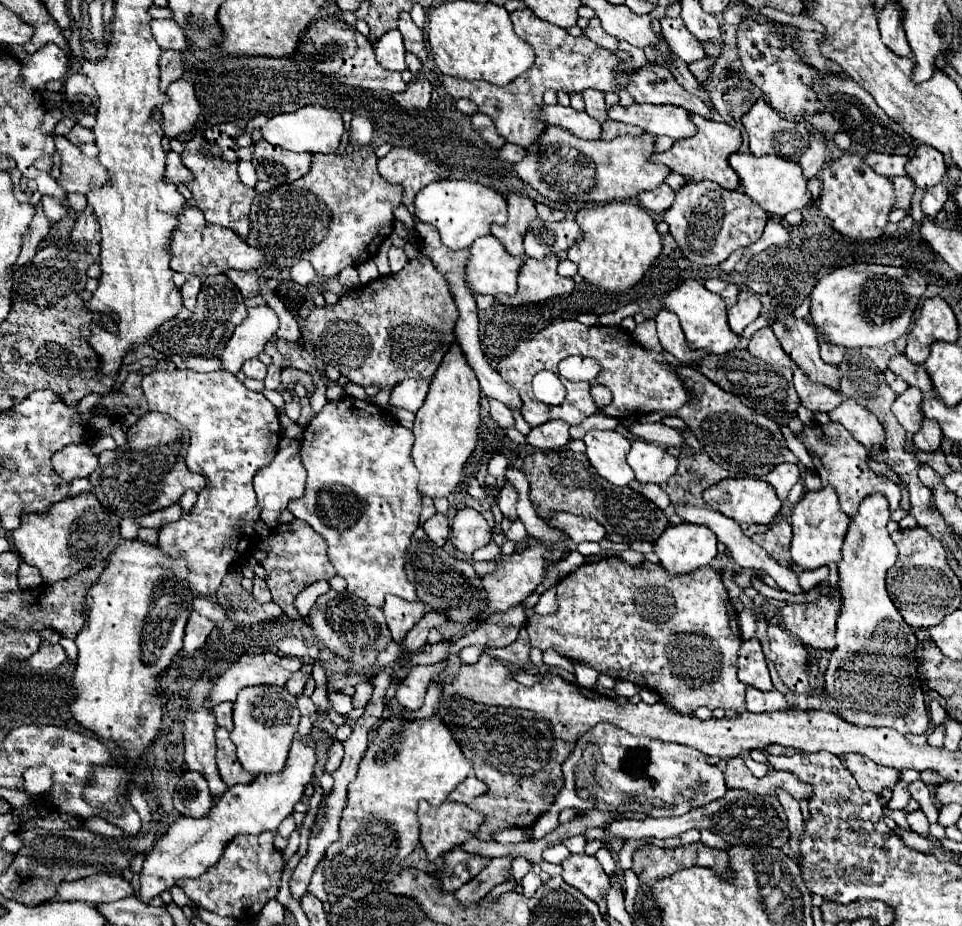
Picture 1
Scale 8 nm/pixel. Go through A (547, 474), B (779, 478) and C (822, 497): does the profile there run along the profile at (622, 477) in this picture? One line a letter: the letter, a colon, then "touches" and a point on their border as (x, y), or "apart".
A: touches (601, 475)
B: apart
C: apart

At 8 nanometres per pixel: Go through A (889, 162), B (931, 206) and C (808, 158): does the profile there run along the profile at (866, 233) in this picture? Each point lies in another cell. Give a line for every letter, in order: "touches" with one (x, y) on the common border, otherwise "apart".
A: touches (874, 169)
B: apart
C: touches (821, 169)

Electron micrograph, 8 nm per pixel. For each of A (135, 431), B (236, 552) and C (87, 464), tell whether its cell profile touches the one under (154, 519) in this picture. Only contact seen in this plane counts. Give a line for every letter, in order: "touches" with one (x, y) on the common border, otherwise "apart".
A: touches (158, 509)
B: touches (170, 522)
C: apart

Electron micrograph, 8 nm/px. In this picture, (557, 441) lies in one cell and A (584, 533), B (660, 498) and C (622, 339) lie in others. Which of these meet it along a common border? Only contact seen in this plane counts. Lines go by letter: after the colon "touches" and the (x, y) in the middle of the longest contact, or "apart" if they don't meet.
A: apart
B: apart
C: touches (553, 419)

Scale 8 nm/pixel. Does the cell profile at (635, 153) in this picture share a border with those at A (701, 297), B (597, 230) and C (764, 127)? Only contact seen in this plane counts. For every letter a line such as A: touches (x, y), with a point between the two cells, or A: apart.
A: apart
B: touches (619, 200)
C: apart

